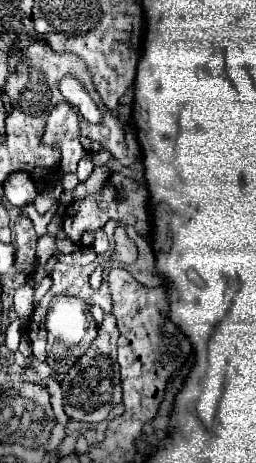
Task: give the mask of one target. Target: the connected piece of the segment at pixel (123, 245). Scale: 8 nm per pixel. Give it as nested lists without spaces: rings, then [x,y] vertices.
[[[122,226],[114,230],[114,240],[116,240],[116,248],[112,252],[112,260],[132,264],[136,260],[136,244],[126,236],[126,230]]]

